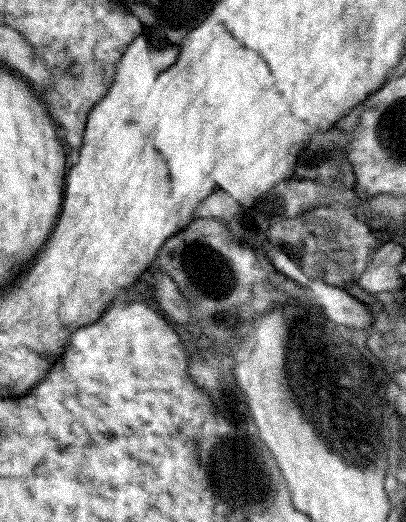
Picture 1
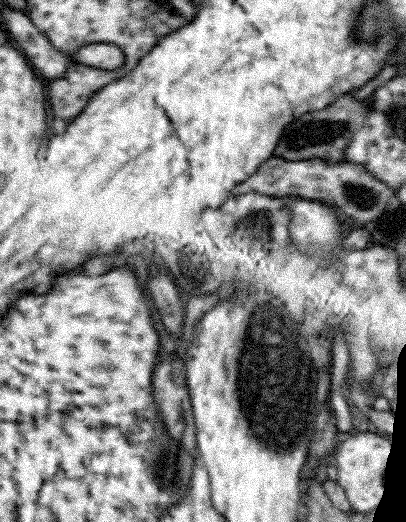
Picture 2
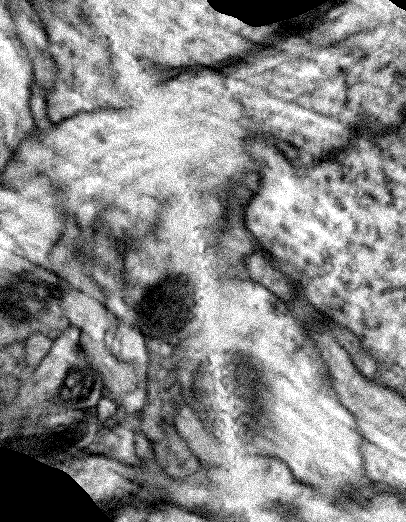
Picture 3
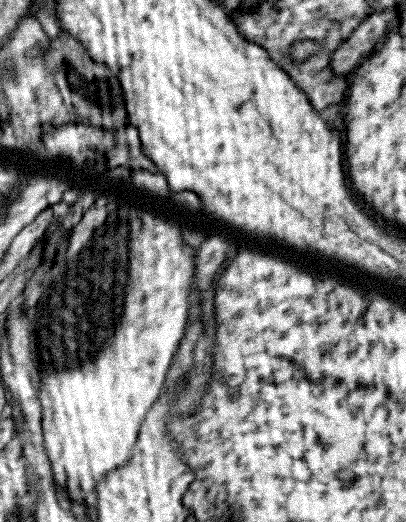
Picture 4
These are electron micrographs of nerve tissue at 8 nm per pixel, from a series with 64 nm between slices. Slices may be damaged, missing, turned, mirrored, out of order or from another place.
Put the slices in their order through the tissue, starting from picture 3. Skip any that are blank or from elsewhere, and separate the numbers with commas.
3, 4, 2, 1

